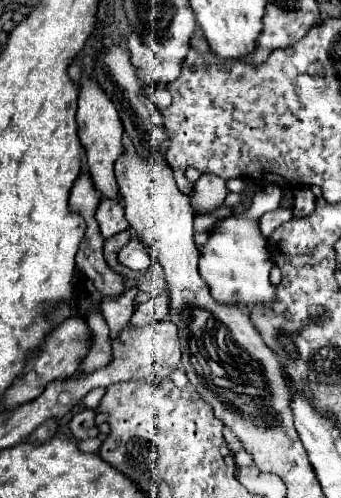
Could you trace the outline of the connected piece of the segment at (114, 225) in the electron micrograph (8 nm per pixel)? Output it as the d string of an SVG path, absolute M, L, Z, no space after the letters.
M102 199L94 217L96 217L96 221L100 225L100 231L106 239L130 227L126 223L126 217L124 217L122 199Z

